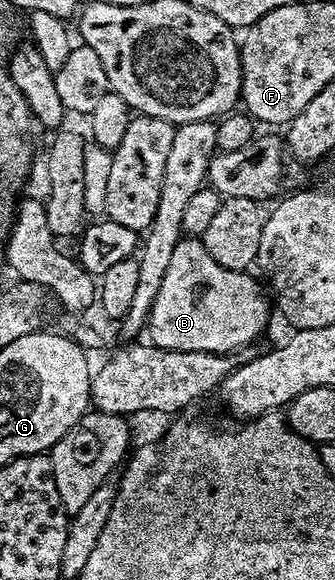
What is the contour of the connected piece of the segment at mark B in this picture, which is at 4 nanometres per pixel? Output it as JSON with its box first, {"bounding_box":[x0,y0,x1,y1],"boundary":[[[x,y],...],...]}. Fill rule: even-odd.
{"bounding_box":[147,236,270,354],"boundary":[[[183,236],[168,263],[156,301],[150,308],[147,334],[151,344],[168,351],[233,354],[265,329],[270,309],[259,283],[245,270],[220,267],[201,238]]]}

